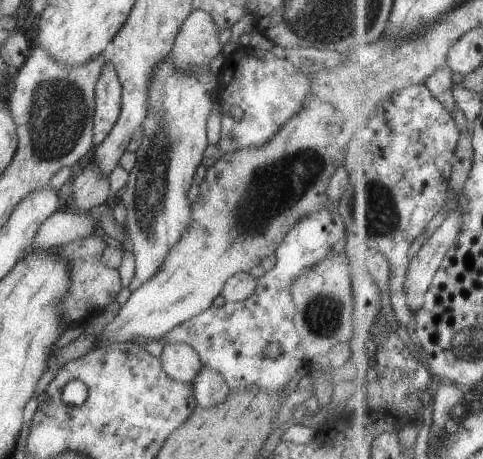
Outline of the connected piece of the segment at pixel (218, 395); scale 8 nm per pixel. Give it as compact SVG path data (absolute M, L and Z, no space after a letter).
M203 366L199 370L199 374L195 374L195 376L197 378L193 378L191 386L197 406L211 408L211 406L225 400L225 396L229 394L229 388L221 374L217 374L213 370L207 370Z

